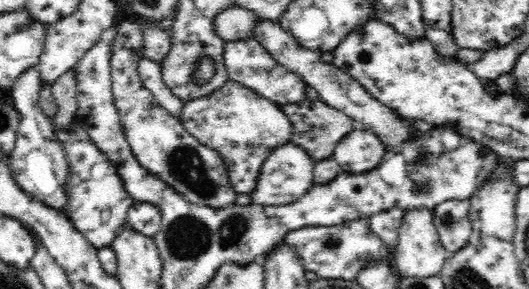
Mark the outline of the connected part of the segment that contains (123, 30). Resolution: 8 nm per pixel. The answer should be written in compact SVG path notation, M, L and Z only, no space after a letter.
M124 21L116 24L115 30L114 39L110 43L111 91L122 131L134 158L148 172L171 185L189 202L213 208L235 203L236 191L230 185L228 170L220 154L215 149L202 145L188 133L180 119L164 109L154 95L144 88L137 70L139 61L144 56L140 22Z

